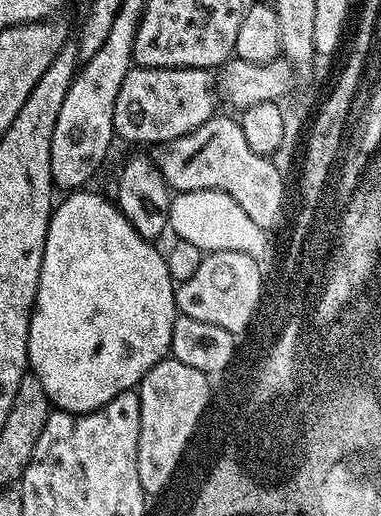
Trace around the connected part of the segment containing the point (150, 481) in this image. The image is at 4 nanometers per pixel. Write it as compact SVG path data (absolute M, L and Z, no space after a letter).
M166 357L153 366L142 377L139 384L139 449L137 450L137 468L139 469L139 485L143 485L146 496L157 497L168 485L165 482L166 475L172 471L176 463L181 444L185 443L186 435L189 435L190 427L197 419L201 406L210 399L208 379L204 371L193 369L191 365L185 365L183 361Z

